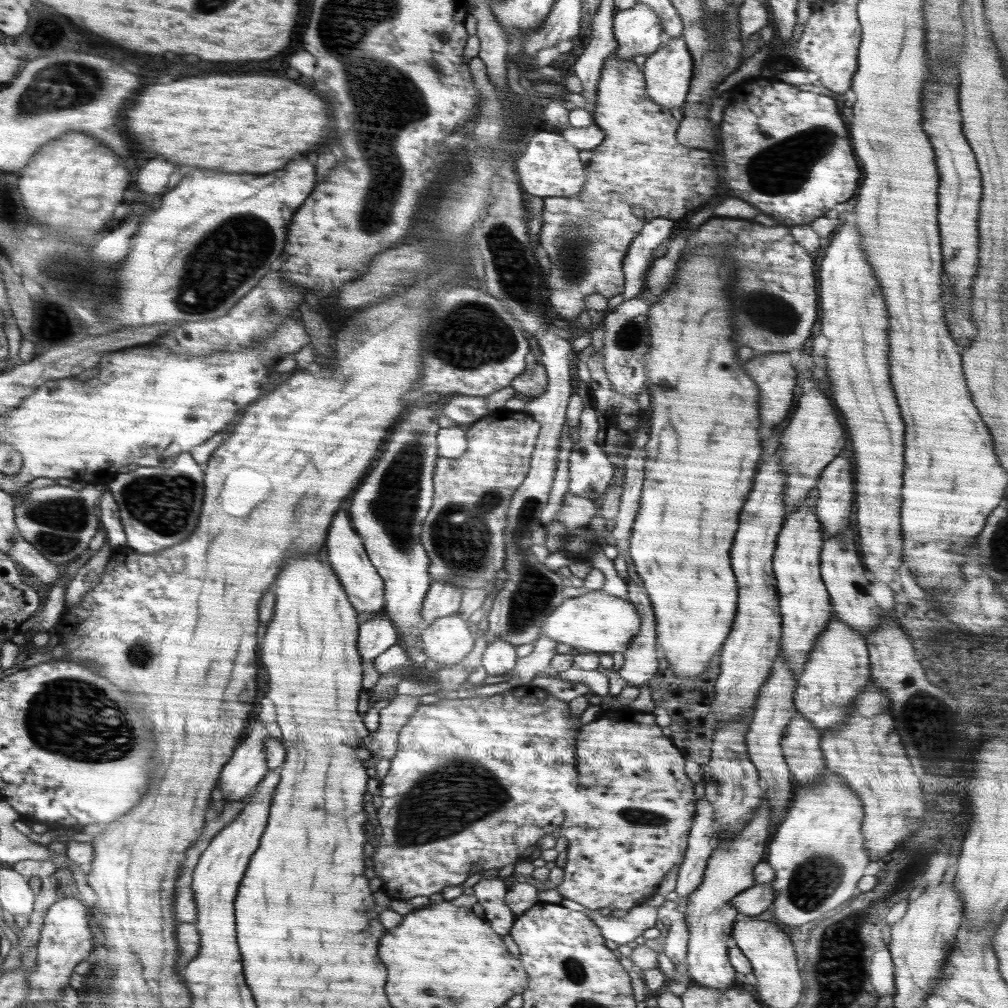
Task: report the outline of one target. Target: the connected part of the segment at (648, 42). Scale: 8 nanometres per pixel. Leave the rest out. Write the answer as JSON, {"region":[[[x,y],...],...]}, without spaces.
{"region":[[[637,2],[632,8],[617,10],[613,21],[618,41],[613,54],[620,58],[634,60],[638,54],[650,56],[663,42],[660,17],[650,5]]]}

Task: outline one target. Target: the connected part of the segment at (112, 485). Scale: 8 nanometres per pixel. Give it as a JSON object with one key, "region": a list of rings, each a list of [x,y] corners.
{"region":[[[177,452],[176,458],[163,460],[158,466],[135,466],[128,473],[116,474],[106,480],[119,508],[127,538],[126,548],[154,554],[186,540],[194,532],[204,498],[204,469],[190,456],[189,452]]]}

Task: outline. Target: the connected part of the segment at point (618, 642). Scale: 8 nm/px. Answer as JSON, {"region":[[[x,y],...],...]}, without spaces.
{"region":[[[590,591],[581,596],[564,598],[540,624],[540,634],[548,635],[559,643],[579,646],[594,653],[613,654],[626,652],[641,625],[636,605],[629,599],[604,593]]]}

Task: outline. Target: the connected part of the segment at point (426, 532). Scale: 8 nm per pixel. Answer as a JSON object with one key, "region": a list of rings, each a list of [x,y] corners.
{"region":[[[525,410],[512,411],[508,418],[496,418],[492,414],[468,428],[468,448],[456,462],[437,458],[432,506],[422,522],[420,534],[420,542],[430,558],[431,580],[440,579],[462,590],[492,584],[489,602],[502,578],[506,552],[504,529],[511,498],[528,474],[541,429],[541,424]]]}

